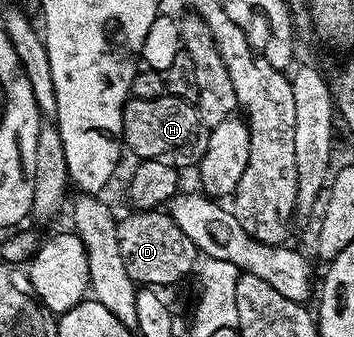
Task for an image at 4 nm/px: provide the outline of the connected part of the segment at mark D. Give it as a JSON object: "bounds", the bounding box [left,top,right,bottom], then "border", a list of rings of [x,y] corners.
{"bounds":[118,210,201,289],"border":[[[132,210],[130,214],[118,220],[119,244],[121,258],[125,260],[125,273],[129,273],[136,285],[162,289],[170,283],[181,282],[191,270],[191,274],[196,270],[201,259],[200,253],[193,241],[181,233],[181,225],[174,223],[166,210]]]}

